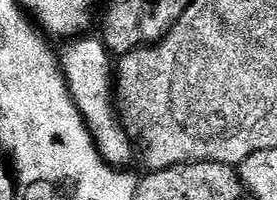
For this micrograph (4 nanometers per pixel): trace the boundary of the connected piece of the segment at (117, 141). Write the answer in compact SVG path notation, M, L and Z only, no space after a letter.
M85 35L68 44L70 46L67 49L67 59L64 58L63 61L63 68L72 95L89 125L101 156L114 168L125 169L130 166L128 164L133 159L133 153L135 157L135 145L122 120L117 116L113 100L111 61L109 65L111 55L100 38L92 37Z

